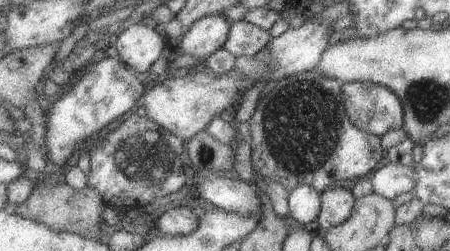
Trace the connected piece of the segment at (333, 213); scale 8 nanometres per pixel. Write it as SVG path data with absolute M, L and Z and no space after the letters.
M335 186L322 193L320 226L330 231L335 226L351 220L356 212L358 198L353 190L344 187Z

